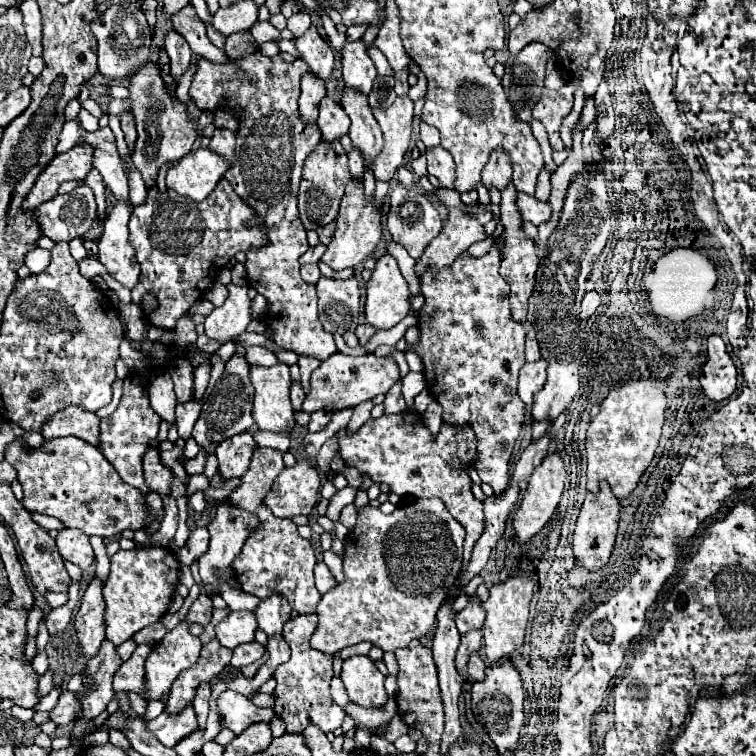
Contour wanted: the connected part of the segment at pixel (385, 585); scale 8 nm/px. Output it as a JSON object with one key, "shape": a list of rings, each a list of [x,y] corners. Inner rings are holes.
{"shape":[[[438,497],[400,505],[390,515],[372,505],[360,507],[356,527],[344,541],[344,581],[322,595],[316,607],[318,625],[310,637],[310,645],[328,655],[360,641],[370,641],[382,651],[396,651],[406,647],[412,639],[428,635],[436,623],[436,611],[460,575],[464,535],[464,527],[450,515],[444,501]]]}

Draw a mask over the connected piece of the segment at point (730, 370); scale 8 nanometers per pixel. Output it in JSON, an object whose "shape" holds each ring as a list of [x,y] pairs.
{"shape":[[[718,335],[708,337],[708,361],[702,367],[700,385],[712,401],[724,401],[736,389],[736,365]]]}

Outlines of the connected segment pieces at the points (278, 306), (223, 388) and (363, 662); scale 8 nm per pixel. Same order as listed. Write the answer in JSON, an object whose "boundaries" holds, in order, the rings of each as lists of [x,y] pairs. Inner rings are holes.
{"boundaries":[[[[258,51],[248,55],[246,59],[238,61],[236,65],[244,67],[244,73],[248,73],[248,77],[256,77],[256,89],[252,89],[252,85],[248,85],[248,81],[240,81],[240,77],[236,77],[232,73],[232,69],[224,69],[224,65],[212,65],[210,61],[200,59],[196,63],[196,71],[192,77],[190,97],[194,99],[196,107],[202,111],[213,112],[216,108],[225,106],[232,109],[236,113],[236,117],[240,119],[240,131],[238,131],[238,139],[236,139],[236,157],[224,177],[230,181],[230,185],[234,187],[238,197],[244,199],[246,205],[250,205],[254,209],[254,213],[260,219],[264,219],[264,225],[266,225],[268,241],[266,241],[266,245],[262,245],[258,249],[248,249],[246,271],[248,271],[248,285],[254,287],[260,295],[264,295],[268,301],[268,315],[266,315],[268,339],[274,341],[276,347],[280,347],[280,349],[290,349],[298,355],[308,355],[308,357],[316,357],[316,359],[324,361],[332,353],[336,353],[336,343],[334,343],[334,337],[328,331],[324,331],[322,323],[318,321],[316,285],[308,285],[300,277],[300,265],[298,265],[298,257],[308,249],[306,231],[300,223],[298,205],[296,205],[298,187],[300,187],[300,179],[302,179],[304,159],[314,151],[314,147],[320,145],[320,133],[318,133],[316,125],[304,125],[298,117],[300,79],[308,71],[308,65],[304,65],[302,61],[286,63],[280,57],[264,57]]],[[[236,343],[236,353],[226,361],[222,375],[216,381],[208,401],[202,405],[200,417],[194,425],[192,437],[196,439],[196,443],[204,445],[208,449],[210,443],[218,445],[220,441],[232,437],[234,433],[240,433],[244,429],[252,429],[254,427],[252,401],[254,401],[254,385],[250,381],[250,365],[246,361],[246,347],[244,347],[244,343]]],[[[352,655],[344,659],[340,679],[356,705],[382,707],[388,699],[384,689],[384,675],[368,655]]]]}

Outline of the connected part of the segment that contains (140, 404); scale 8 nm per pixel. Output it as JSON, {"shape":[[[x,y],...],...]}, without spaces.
{"shape":[[[126,377],[124,393],[118,409],[100,423],[100,451],[114,465],[120,477],[128,485],[140,489],[142,493],[148,493],[148,487],[144,485],[144,477],[142,477],[142,455],[148,447],[148,441],[158,437],[158,427],[160,427],[160,417],[150,409],[148,393],[144,391],[138,379]]]}

